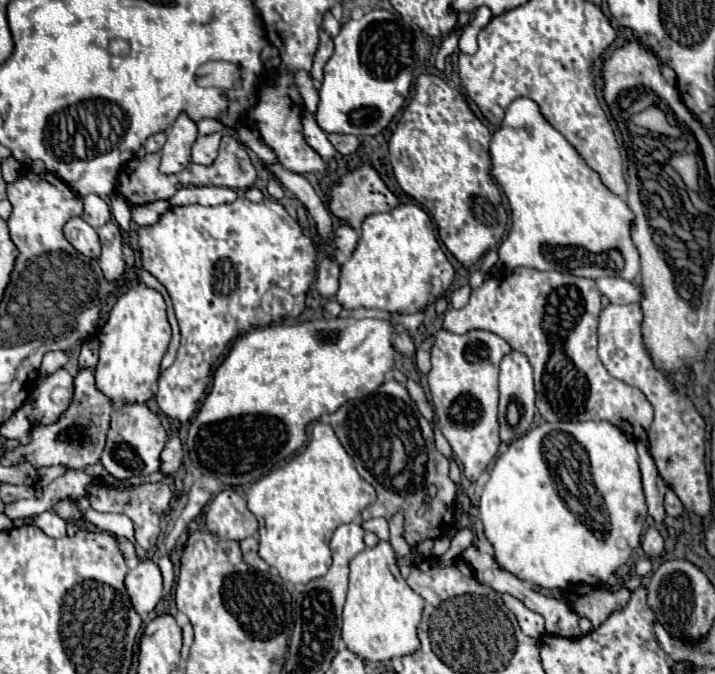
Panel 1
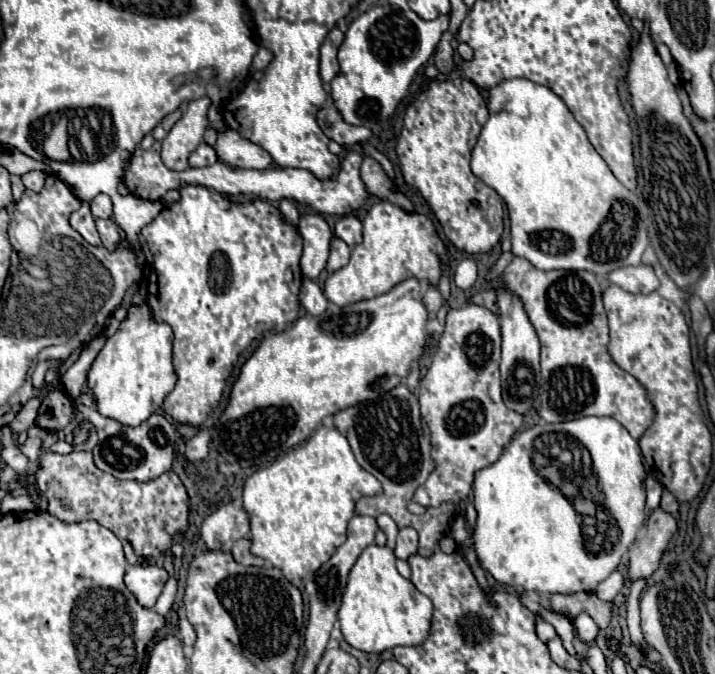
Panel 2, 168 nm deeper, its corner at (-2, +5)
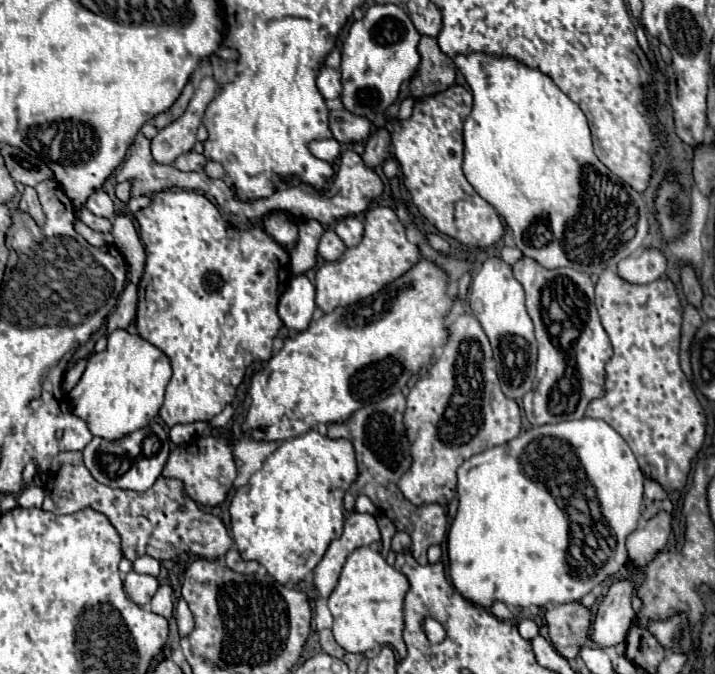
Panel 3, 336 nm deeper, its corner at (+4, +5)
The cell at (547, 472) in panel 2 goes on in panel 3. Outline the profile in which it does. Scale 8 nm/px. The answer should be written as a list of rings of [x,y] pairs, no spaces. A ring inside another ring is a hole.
[[[584,417],[578,421],[564,421],[556,425],[540,425],[532,427],[528,431],[522,431],[518,437],[508,441],[506,445],[492,447],[484,453],[478,453],[470,459],[466,459],[458,467],[458,499],[460,507],[458,513],[450,525],[448,531],[448,561],[450,561],[450,579],[458,593],[462,593],[464,599],[478,603],[482,607],[490,607],[492,601],[502,601],[512,607],[544,607],[546,603],[570,603],[580,601],[586,593],[590,593],[596,585],[600,585],[610,575],[618,573],[626,565],[626,549],[624,541],[626,537],[636,529],[640,509],[642,509],[642,483],[644,475],[636,463],[636,457],[628,443],[602,419]]]

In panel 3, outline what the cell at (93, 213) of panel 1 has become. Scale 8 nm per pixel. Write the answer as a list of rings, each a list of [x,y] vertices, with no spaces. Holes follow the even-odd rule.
[[[100,189],[100,191],[94,191],[88,201],[86,201],[86,207],[98,215],[98,217],[106,217],[106,219],[112,219],[114,217],[114,203],[112,199]]]

